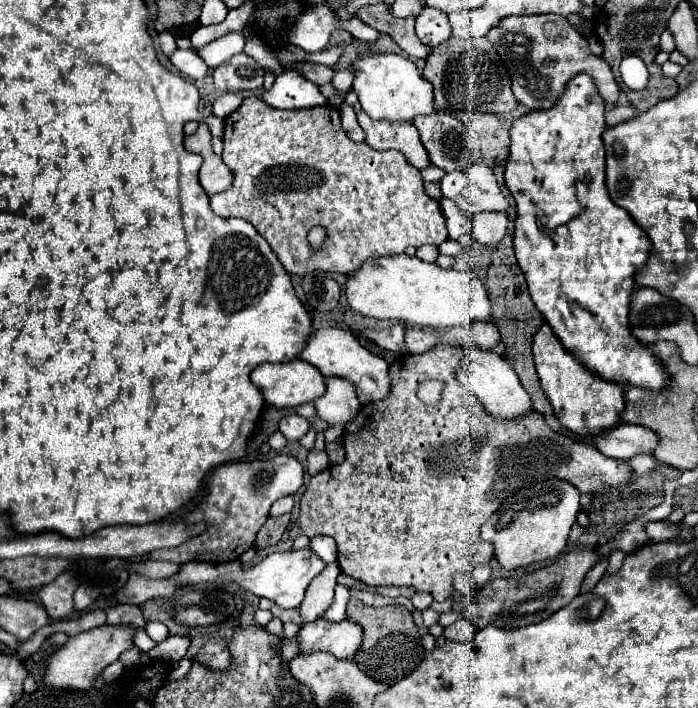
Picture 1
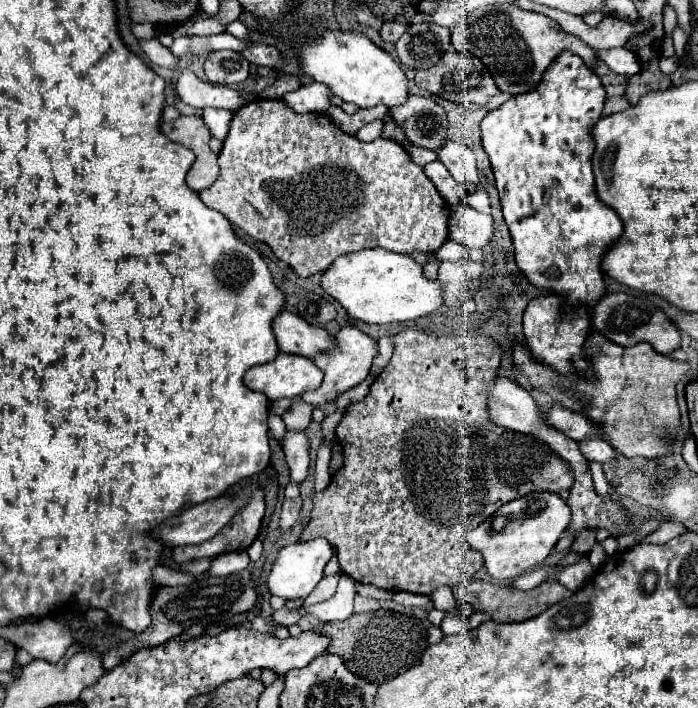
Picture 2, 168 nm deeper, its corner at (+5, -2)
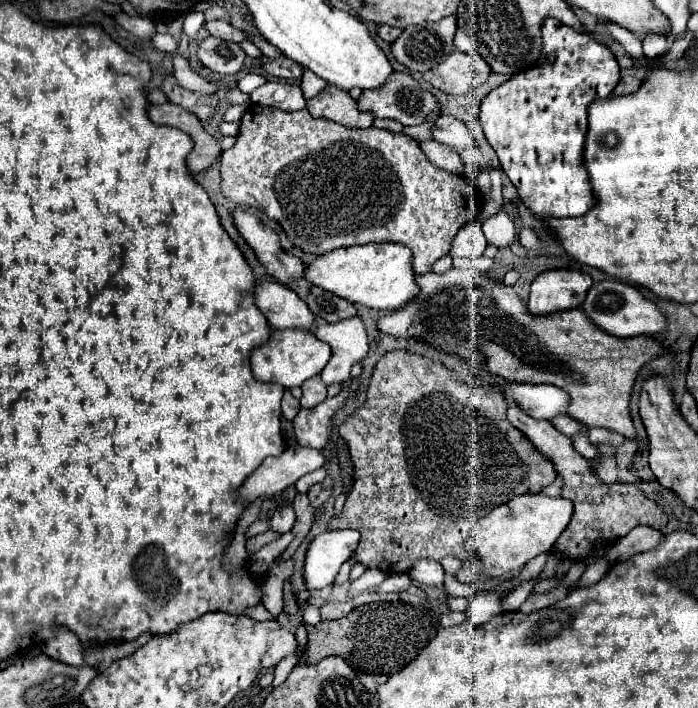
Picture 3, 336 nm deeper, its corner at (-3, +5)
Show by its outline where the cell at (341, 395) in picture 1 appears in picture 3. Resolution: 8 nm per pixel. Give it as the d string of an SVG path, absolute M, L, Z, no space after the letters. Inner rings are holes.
M351 317L339 323L327 323L317 327L315 337L327 343L333 351L331 361L321 371L321 381L325 385L345 383L349 379L349 371L355 363L363 363L369 351L367 331L359 317Z

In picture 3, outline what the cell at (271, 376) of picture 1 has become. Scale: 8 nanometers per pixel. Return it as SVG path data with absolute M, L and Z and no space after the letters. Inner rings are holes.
M273 331L267 345L259 347L251 355L251 371L257 381L279 383L287 389L299 387L303 381L319 375L331 359L331 349L313 337L309 331Z

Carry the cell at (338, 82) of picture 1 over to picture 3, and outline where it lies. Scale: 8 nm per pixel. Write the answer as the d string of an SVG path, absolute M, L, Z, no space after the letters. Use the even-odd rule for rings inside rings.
M269 81L263 87L255 89L251 93L251 101L277 107L283 111L299 111L299 109L305 109L307 105L303 89L299 85L289 85L283 81Z

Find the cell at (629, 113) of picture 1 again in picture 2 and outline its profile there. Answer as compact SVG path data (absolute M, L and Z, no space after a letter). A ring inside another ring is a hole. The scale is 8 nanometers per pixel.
M611 96L607 98L605 102L605 108L603 108L603 114L615 114L615 112L621 112L621 110L627 110L631 104L627 102L625 96Z

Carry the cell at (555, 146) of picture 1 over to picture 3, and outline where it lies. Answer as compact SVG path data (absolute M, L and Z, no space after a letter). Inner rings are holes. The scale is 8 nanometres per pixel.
M547 19L539 65L513 75L485 97L481 105L485 137L535 221L547 225L549 219L579 217L595 207L583 159L587 109L595 99L607 99L617 83L619 65L603 43L595 41L593 35L581 35L555 19Z

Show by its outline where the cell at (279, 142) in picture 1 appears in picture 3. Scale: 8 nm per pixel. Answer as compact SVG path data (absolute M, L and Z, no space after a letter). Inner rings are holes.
M251 103L245 111L245 115L241 117L239 123L239 135L237 135L237 143L227 149L221 155L221 193L223 197L231 199L237 205L249 205L249 207L257 207L261 209L269 219L277 221L283 231L287 233L287 239L301 251L305 253L313 253L313 255L323 255L329 253L333 249L339 247L351 247L351 245L367 245L367 243L403 243L413 251L413 267L417 273L427 273L431 271L431 265L449 253L451 241L457 235L457 231L467 225L469 221L477 219L477 215L481 213L483 207L483 199L479 195L479 191L473 187L473 183L465 177L465 175L451 175L447 171L439 171L437 167L433 167L431 163L427 163L427 157L423 155L419 143L403 133L391 133L391 131L383 131L383 129L349 129L343 127L335 121L329 119L315 119L311 117L311 113L307 109L289 113L289 111L281 111L281 109L271 109L271 107L263 107L257 103Z

